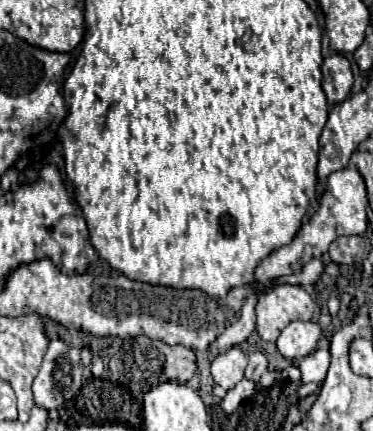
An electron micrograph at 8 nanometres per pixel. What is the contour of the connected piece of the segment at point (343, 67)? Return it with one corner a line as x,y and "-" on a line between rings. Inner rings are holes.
333,54
325,58
323,66
323,90
327,94
329,104
339,104
343,102
353,86
353,74
351,74
351,64
343,54

